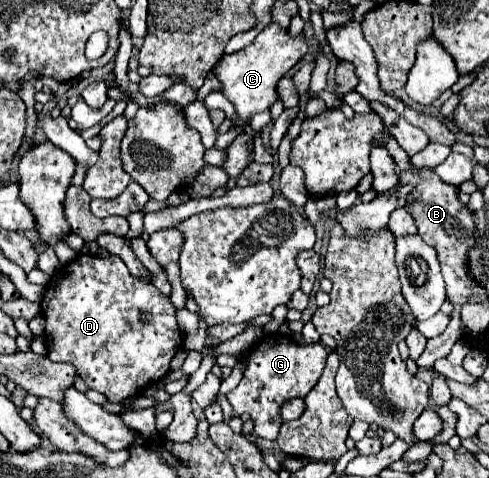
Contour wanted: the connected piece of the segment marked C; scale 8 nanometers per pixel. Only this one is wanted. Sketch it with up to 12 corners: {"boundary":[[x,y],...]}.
{"boundary":[[270,23],[216,75],[242,119],[268,109],[308,53],[304,35]]}

